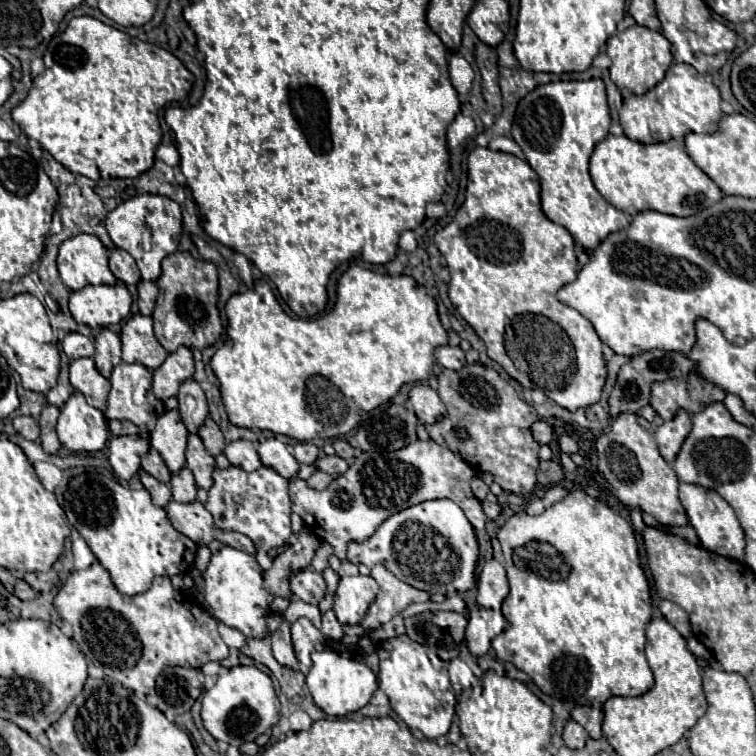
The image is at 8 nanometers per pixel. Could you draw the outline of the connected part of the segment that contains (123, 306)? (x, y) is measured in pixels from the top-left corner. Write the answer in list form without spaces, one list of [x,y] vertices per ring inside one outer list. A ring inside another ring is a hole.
[[[123,282],[113,286],[85,286],[69,294],[69,312],[77,324],[89,328],[117,324],[129,316],[131,294]]]

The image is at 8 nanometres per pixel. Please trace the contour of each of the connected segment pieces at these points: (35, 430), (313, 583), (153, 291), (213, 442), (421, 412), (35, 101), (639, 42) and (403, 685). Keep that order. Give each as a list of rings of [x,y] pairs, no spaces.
[[[17,416],[17,418],[13,418],[13,428],[27,440],[37,440],[39,438],[39,424],[31,416]]]
[[[303,570],[297,572],[291,578],[291,590],[297,598],[301,598],[307,604],[319,604],[319,600],[325,596],[327,592],[327,584],[323,580],[321,574],[313,572],[313,570]]]
[[[141,280],[137,284],[137,292],[139,292],[139,310],[141,314],[151,314],[153,306],[155,306],[155,298],[157,298],[157,284],[155,282],[147,282]]]
[[[209,416],[205,418],[205,424],[199,428],[197,434],[201,436],[201,440],[203,440],[203,444],[205,444],[205,448],[207,448],[207,452],[209,452],[211,456],[217,456],[217,454],[223,452],[223,448],[225,448],[225,438],[223,438],[219,426],[217,426]]]
[[[415,384],[411,388],[409,404],[411,404],[413,412],[417,414],[419,422],[423,422],[423,424],[433,424],[447,416],[445,404],[437,396],[437,392],[427,384]]]
[[[91,16],[71,18],[65,32],[49,42],[43,60],[45,72],[33,80],[27,98],[13,108],[13,120],[57,162],[91,180],[135,178],[147,172],[155,162],[155,148],[161,142],[159,110],[167,102],[185,100],[195,82],[193,74],[171,52],[131,38]]]
[[[631,26],[623,32],[615,32],[607,42],[607,54],[611,58],[611,80],[617,84],[619,90],[631,92],[631,94],[643,94],[651,90],[661,78],[665,76],[667,68],[673,62],[671,54],[671,42],[657,30],[649,30],[645,26]]]
[[[397,636],[380,643],[377,654],[381,660],[381,670],[377,673],[379,688],[389,696],[395,714],[415,730],[421,730],[425,738],[435,740],[449,732],[455,716],[455,690],[449,682],[447,662],[439,656],[429,654],[429,650],[409,636]]]

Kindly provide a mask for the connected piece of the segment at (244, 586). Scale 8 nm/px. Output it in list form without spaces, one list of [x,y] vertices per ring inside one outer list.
[[[223,546],[217,554],[211,556],[211,562],[203,572],[203,580],[205,580],[205,602],[219,622],[237,628],[251,638],[265,636],[267,632],[265,614],[273,598],[263,590],[263,570],[253,554],[235,550],[231,546]]]

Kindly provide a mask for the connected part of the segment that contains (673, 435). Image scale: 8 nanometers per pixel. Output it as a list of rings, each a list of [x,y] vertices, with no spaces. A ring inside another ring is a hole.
[[[683,408],[677,412],[673,422],[665,422],[655,430],[655,440],[657,440],[659,452],[667,462],[675,460],[675,456],[689,432],[691,432],[691,414]]]

